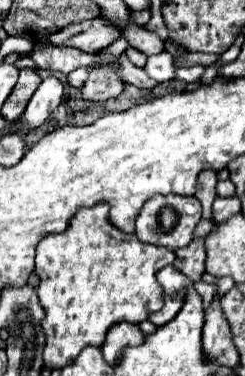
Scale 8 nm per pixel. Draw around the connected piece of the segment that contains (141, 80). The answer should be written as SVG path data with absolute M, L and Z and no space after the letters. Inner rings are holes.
M122 55L122 57L120 57L120 69L118 69L118 75L122 75L122 79L124 79L126 83L136 85L138 89L152 91L152 89L158 85L152 77L148 77L148 75L146 75L146 71L144 71L144 69L140 69L140 67L132 65L132 63L126 59L126 55Z

